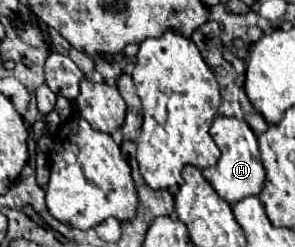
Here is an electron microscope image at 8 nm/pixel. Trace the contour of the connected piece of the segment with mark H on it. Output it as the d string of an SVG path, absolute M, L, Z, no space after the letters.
M216 115L216 119L210 127L210 135L216 141L218 149L222 151L222 155L214 167L202 169L202 175L208 179L208 183L214 187L214 191L218 191L218 195L222 195L222 199L226 199L230 205L238 203L240 199L244 199L248 195L258 195L264 187L266 171L262 165L258 139L256 139L254 131L248 127L248 123L238 121L236 117Z

